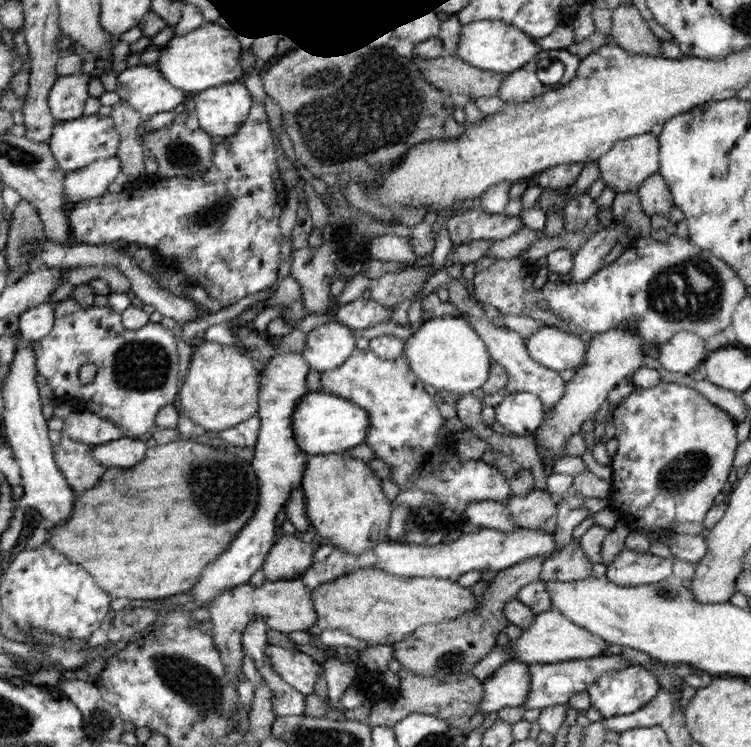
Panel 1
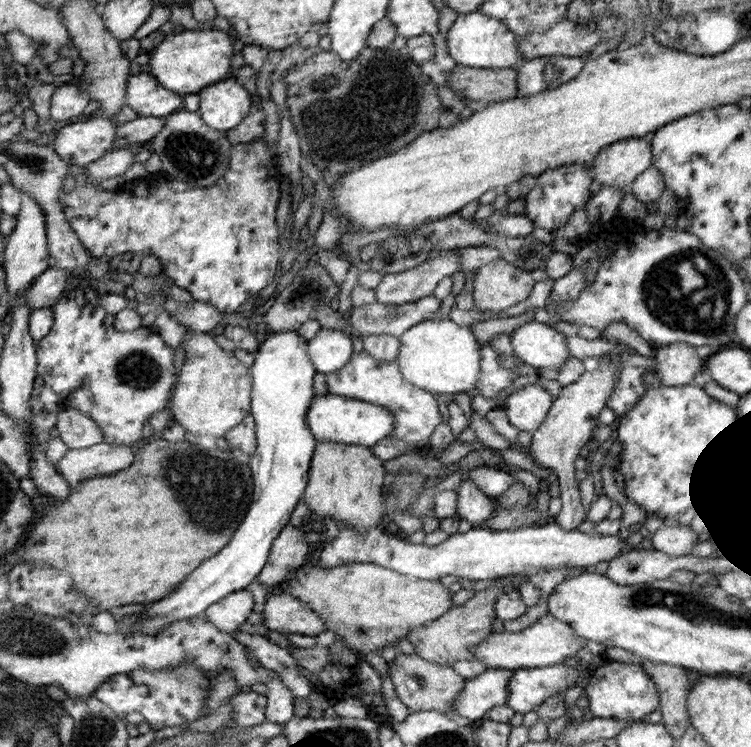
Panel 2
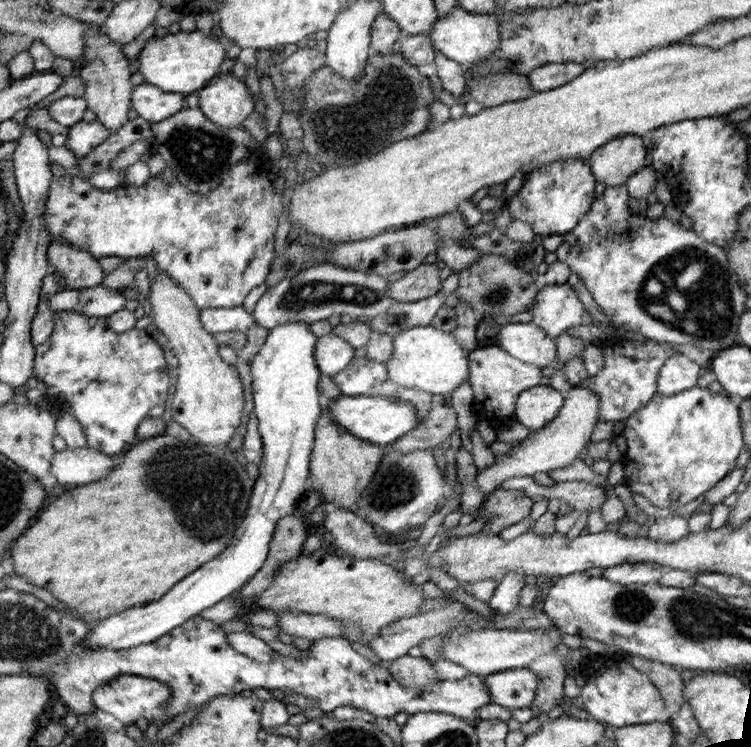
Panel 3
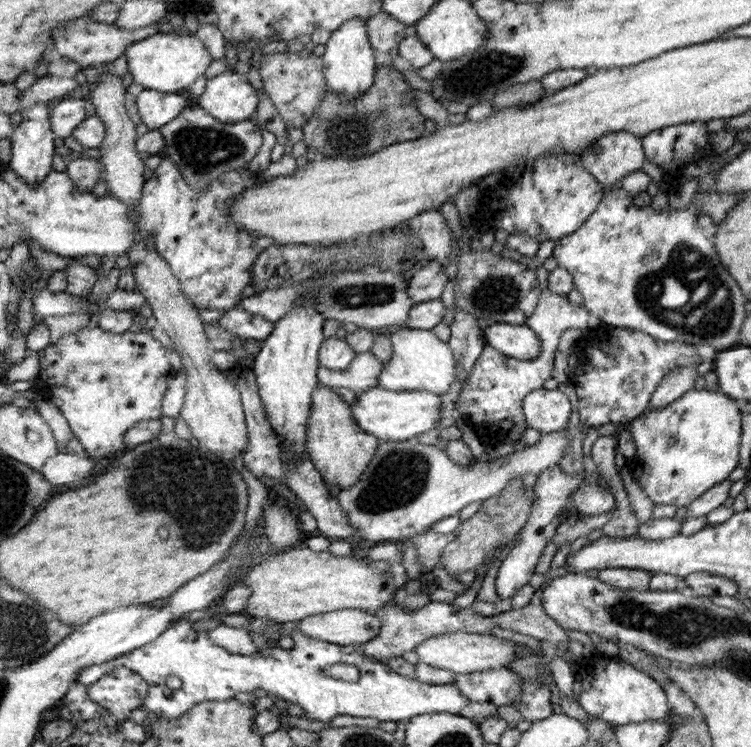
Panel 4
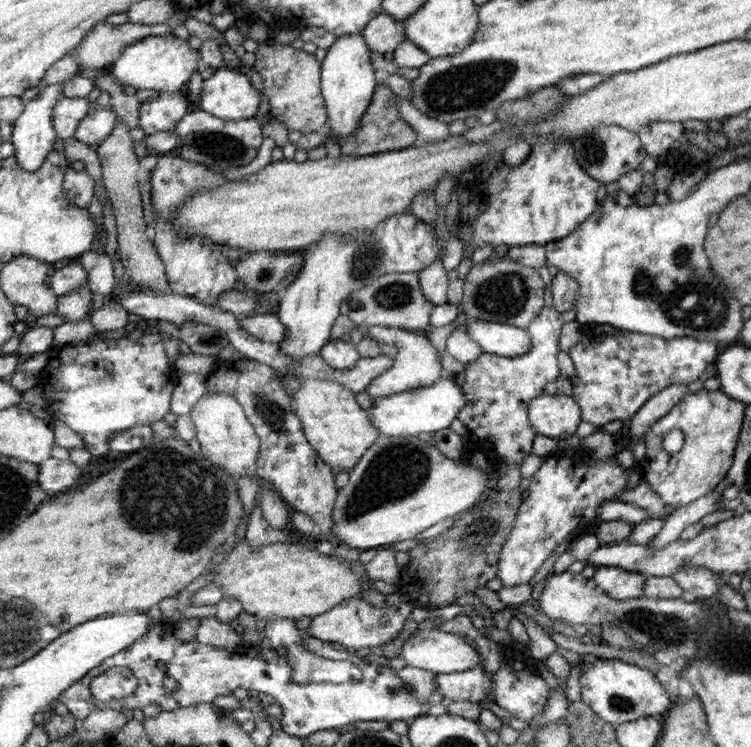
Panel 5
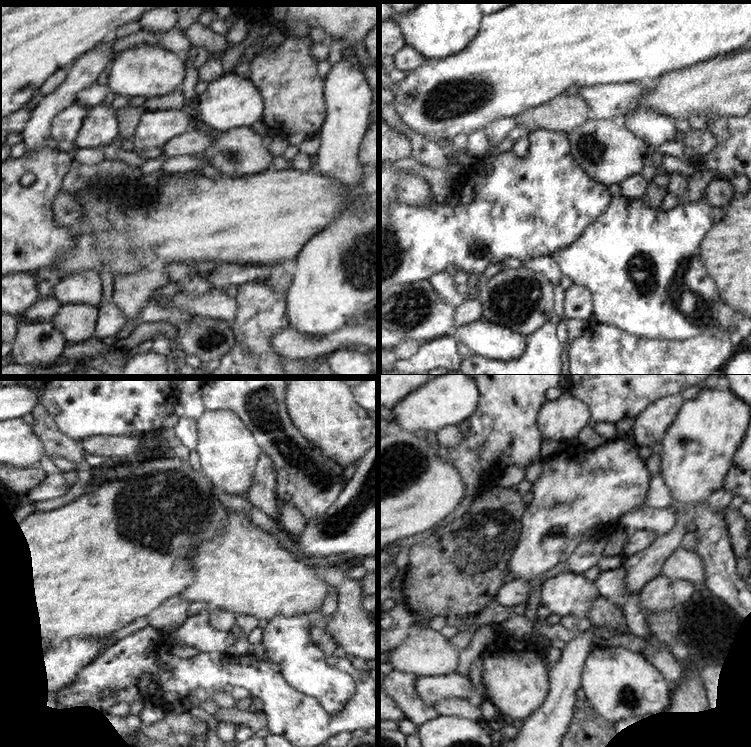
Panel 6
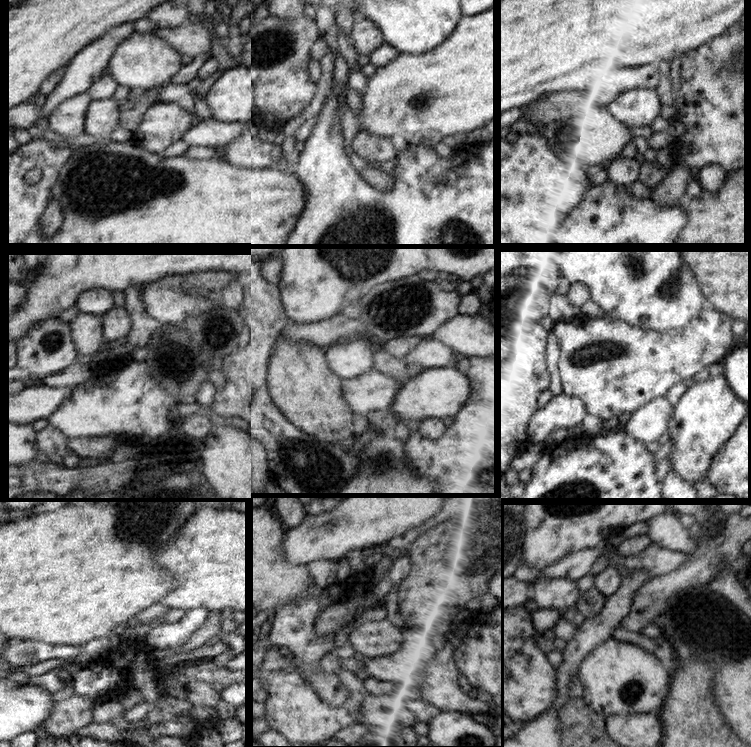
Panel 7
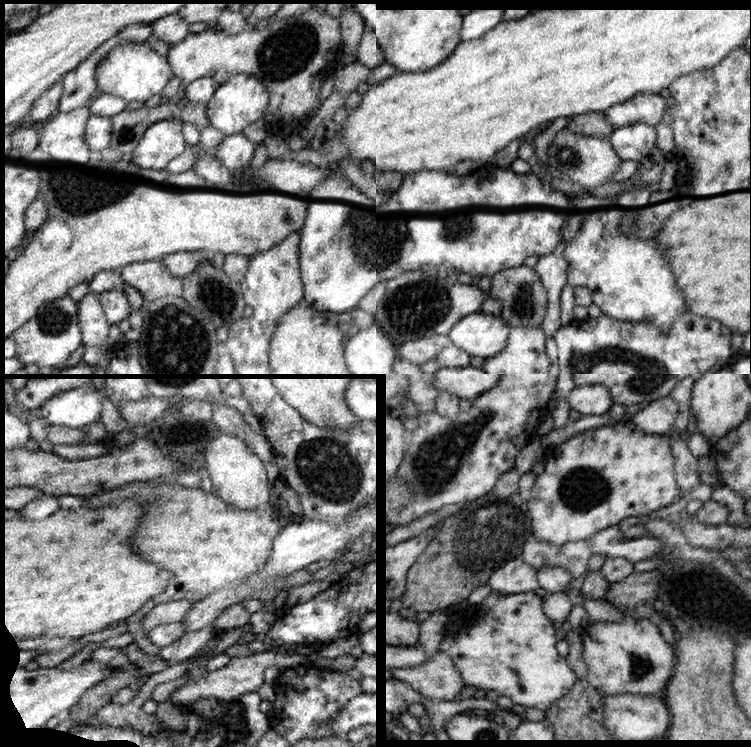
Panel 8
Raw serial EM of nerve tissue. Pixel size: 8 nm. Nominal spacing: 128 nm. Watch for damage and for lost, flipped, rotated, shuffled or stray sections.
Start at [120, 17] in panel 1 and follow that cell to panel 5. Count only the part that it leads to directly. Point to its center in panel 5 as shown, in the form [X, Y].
[152, 11]

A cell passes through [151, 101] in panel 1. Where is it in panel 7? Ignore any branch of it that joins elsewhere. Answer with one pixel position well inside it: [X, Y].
[163, 125]

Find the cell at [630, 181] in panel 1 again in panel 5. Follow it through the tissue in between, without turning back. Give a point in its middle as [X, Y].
[609, 152]

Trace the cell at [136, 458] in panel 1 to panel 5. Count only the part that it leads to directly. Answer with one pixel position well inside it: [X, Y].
[57, 476]

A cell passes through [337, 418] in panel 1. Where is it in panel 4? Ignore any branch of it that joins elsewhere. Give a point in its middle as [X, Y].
[388, 416]

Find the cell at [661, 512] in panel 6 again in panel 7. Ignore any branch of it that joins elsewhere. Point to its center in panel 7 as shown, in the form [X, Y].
[666, 531]

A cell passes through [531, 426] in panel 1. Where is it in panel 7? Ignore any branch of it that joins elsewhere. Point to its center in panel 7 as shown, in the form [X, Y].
[564, 411]

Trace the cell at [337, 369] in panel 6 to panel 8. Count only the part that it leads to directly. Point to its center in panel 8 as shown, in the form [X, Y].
[375, 352]

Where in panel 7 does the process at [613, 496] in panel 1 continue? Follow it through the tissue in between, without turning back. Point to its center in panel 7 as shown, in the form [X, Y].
[706, 418]

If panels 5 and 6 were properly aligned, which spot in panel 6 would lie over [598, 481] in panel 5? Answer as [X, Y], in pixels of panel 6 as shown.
[603, 482]

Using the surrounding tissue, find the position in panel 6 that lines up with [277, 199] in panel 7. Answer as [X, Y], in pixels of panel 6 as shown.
[288, 207]

